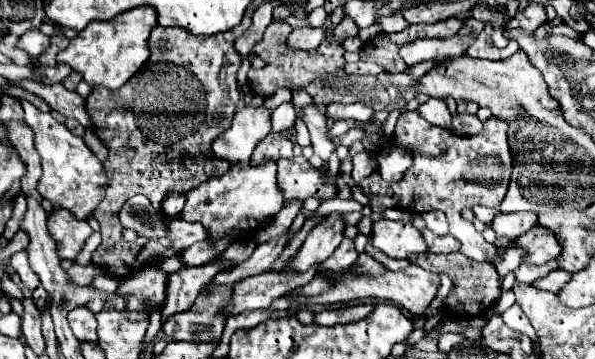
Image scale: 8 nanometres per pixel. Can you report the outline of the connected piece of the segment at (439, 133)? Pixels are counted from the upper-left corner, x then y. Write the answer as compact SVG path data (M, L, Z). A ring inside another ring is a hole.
M407 111L407 113L401 113L401 117L399 117L399 121L397 121L397 127L395 127L395 135L393 135L393 141L395 141L395 143L401 143L403 147L407 147L407 149L411 149L411 151L413 151L413 167L411 167L411 169L407 171L407 175L405 175L405 177L403 177L401 181L397 181L397 183L387 183L387 181L383 181L379 173L373 173L373 177L367 177L367 179L363 179L363 181L361 181L361 187L365 189L365 193L367 193L367 195L369 195L369 199L371 199L371 203L369 203L369 205L371 205L371 209L373 209L375 213L381 213L381 211L385 211L385 209L389 209L389 207L399 207L399 209L407 209L407 211L413 211L413 213L425 213L425 211L433 211L433 209L439 209L439 211L443 211L443 213L447 215L447 221L449 221L449 227L451 227L451 235L453 235L455 239L459 239L459 243L461 243L461 253L463 253L463 255L467 255L467 257L471 257L471 259L475 259L475 261L493 261L493 257L495 257L497 249L495 249L495 247L493 247L491 243L487 243L487 241L483 239L483 235L481 235L481 233L477 233L477 229L475 229L475 227L473 227L471 223L465 223L465 221L461 219L461 209L463 209L463 207L473 207L473 205L485 205L485 207L499 207L499 205L501 205L501 201L503 201L503 197L505 197L505 193L507 193L507 189L505 189L505 179L507 179L507 187L509 187L509 181L511 181L511 169L513 169L513 155L511 155L511 149L509 149L509 143L507 143L507 129L509 129L509 123L507 123L507 121L503 121L503 119L495 117L495 115L491 115L491 117L487 119L487 121L483 121L483 131L481 131L479 135L475 135L475 137L461 137L461 135L455 135L453 131L449 131L449 129L443 129L443 127L437 127L437 125L431 125L431 123L427 123L427 121L425 121L425 119L423 119L423 117L421 117L421 115L417 113L417 111ZM489 155L493 155L493 157L497 157L497 159L499 159L499 167L503 169L503 177L505 177L505 179L503 179L503 183L493 183L493 185L485 185L485 183L477 183L477 181L473 181L473 179L471 179L471 171L469 171L469 169L473 167L473 163L479 163L479 161L481 161L483 157L489 157Z

